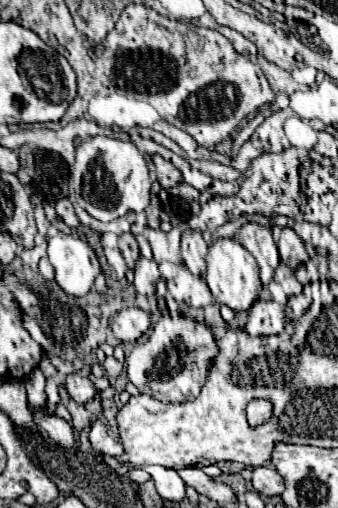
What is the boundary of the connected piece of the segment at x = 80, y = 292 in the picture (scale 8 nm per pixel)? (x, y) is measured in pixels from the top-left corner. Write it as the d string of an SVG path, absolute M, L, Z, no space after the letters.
M58 232L48 238L48 258L56 270L56 282L66 294L80 298L90 292L100 264L84 240Z

